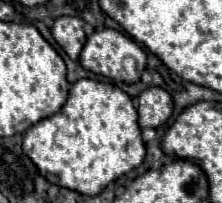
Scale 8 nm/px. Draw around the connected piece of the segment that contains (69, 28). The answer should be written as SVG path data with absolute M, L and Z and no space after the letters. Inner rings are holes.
M62 16L52 26L54 40L64 48L64 52L72 60L78 60L80 50L86 42L86 34L84 34L82 26L84 26L84 22L80 18L72 18L72 16Z

